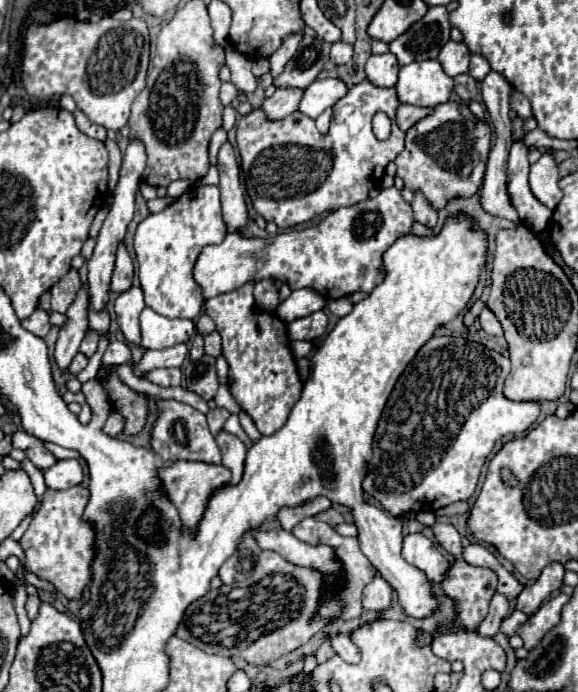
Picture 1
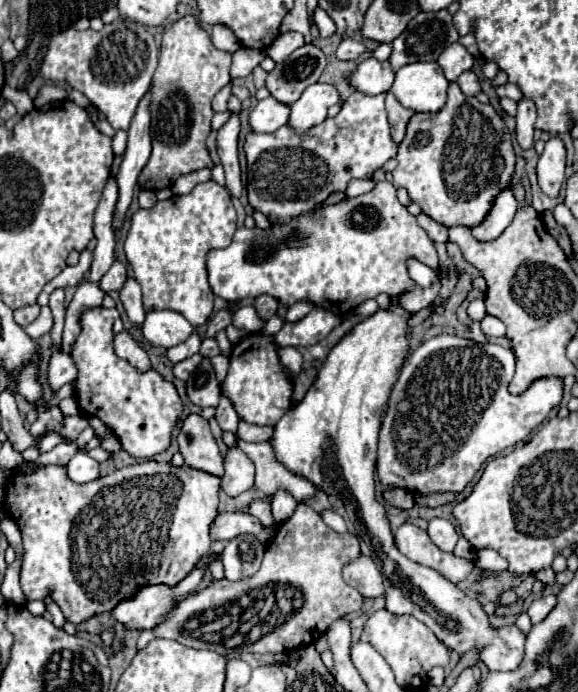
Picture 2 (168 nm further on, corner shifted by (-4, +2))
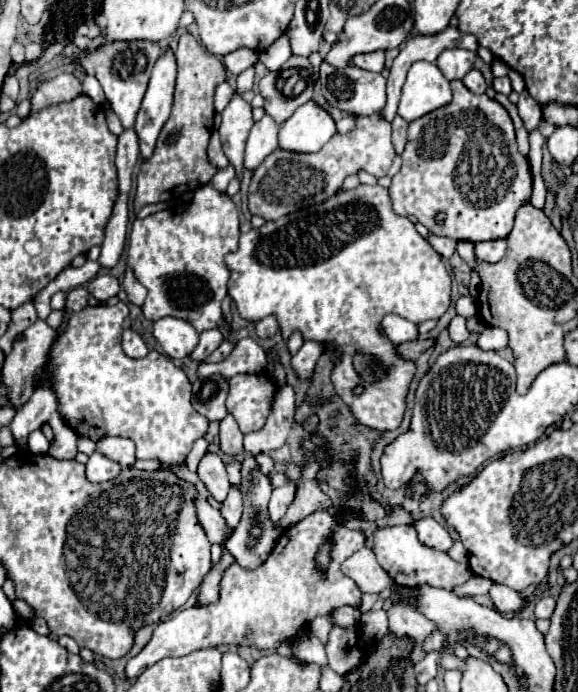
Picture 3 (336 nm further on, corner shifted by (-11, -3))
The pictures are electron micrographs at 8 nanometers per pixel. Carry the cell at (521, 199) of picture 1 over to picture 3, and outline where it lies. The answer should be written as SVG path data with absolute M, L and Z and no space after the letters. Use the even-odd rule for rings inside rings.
M524 91L520 95L520 101L518 101L518 111L520 111L520 117L522 117L528 133L532 133L540 125L540 121L542 121L542 109L540 109L540 105Z

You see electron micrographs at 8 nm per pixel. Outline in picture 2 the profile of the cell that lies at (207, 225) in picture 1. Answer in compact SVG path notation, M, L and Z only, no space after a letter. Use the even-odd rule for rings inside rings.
M209 180L197 184L185 196L171 196L169 200L157 202L153 208L141 208L131 216L131 228L125 240L125 256L133 268L133 278L143 288L143 308L145 312L153 310L175 310L183 314L191 326L201 326L209 320L213 312L215 294L207 282L207 268L205 258L207 252L217 248L227 248L235 234L237 214L231 204L231 194L227 188L219 186L217 182Z

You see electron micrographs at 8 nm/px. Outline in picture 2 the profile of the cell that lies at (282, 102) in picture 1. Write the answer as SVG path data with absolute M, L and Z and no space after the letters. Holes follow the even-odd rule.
M271 96L259 100L249 114L249 126L257 134L271 134L277 128L285 126L287 120L289 120L289 106L277 104L277 100L273 100Z

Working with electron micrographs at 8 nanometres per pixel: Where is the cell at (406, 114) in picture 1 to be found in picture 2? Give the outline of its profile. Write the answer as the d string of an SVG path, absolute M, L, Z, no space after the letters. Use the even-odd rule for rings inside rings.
M387 92L387 96L385 96L385 108L387 108L387 116L389 116L389 126L391 126L391 138L399 144L405 136L405 126L407 126L409 118L413 116L413 112L403 108L391 92Z

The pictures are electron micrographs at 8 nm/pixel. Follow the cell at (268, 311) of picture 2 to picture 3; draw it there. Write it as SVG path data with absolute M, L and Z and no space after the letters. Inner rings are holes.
M268 315L256 323L256 333L260 339L270 339L278 331L278 319L274 315Z

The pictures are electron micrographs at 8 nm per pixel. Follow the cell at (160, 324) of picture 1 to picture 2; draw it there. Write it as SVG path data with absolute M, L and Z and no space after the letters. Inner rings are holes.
M161 310L161 312L149 312L143 322L143 336L153 344L161 348L173 348L181 344L189 334L193 332L193 326L175 310Z

